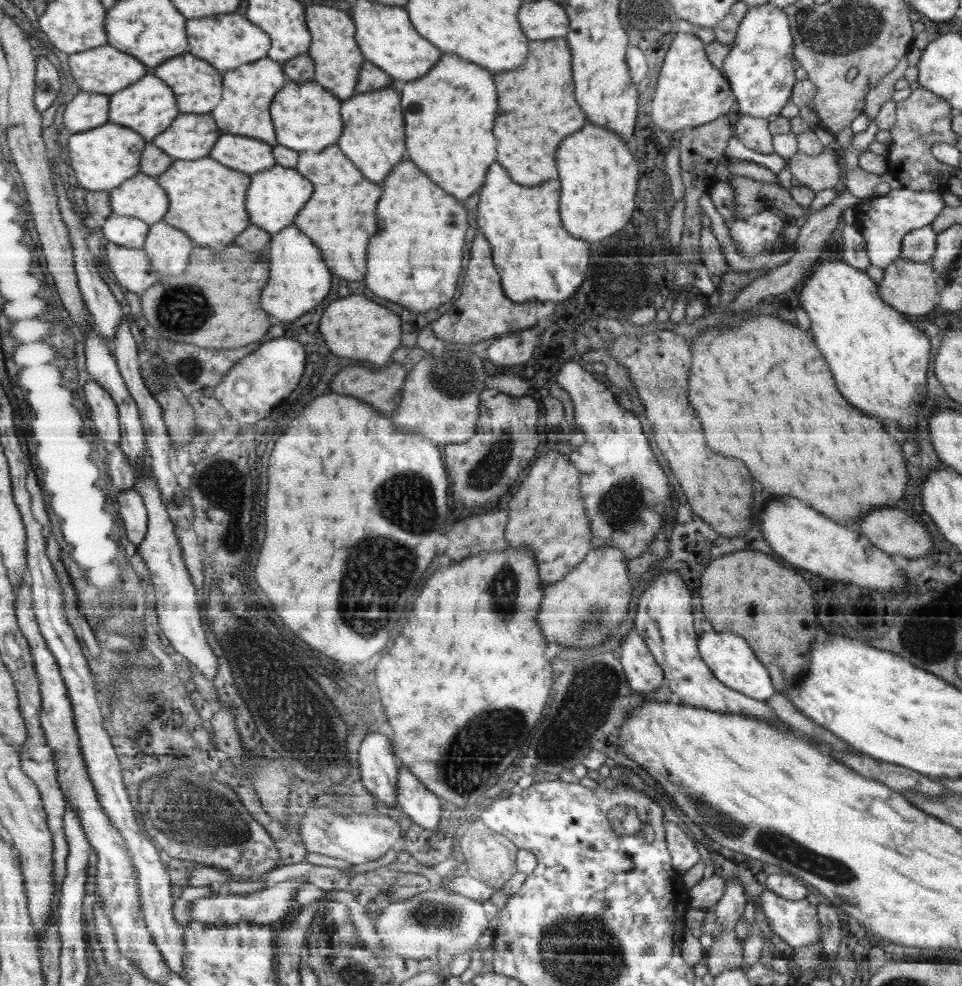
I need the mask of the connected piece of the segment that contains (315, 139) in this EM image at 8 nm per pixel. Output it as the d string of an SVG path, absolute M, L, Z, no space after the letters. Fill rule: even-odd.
M289 79L271 104L270 113L274 120L275 132L280 132L278 145L296 152L322 152L328 146L336 145L343 134L345 125L341 116L341 100L315 80L298 84Z

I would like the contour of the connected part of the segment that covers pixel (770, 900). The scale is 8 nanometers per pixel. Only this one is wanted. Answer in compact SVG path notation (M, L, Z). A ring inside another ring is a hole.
M766 889L760 896L760 908L768 918L772 932L792 948L811 944L820 947L821 930L817 908L809 901L788 900Z

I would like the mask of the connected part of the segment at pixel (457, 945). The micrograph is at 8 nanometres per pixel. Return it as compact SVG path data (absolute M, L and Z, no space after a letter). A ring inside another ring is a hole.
M434 887L431 891L421 892L384 908L374 922L374 930L383 946L394 954L422 960L436 955L440 948L452 956L470 953L488 928L488 921L482 901Z

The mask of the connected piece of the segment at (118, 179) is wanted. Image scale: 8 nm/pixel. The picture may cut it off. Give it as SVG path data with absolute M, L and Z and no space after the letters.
M110 122L104 126L71 135L69 154L80 186L88 191L110 190L123 186L138 175L149 142L133 128Z

